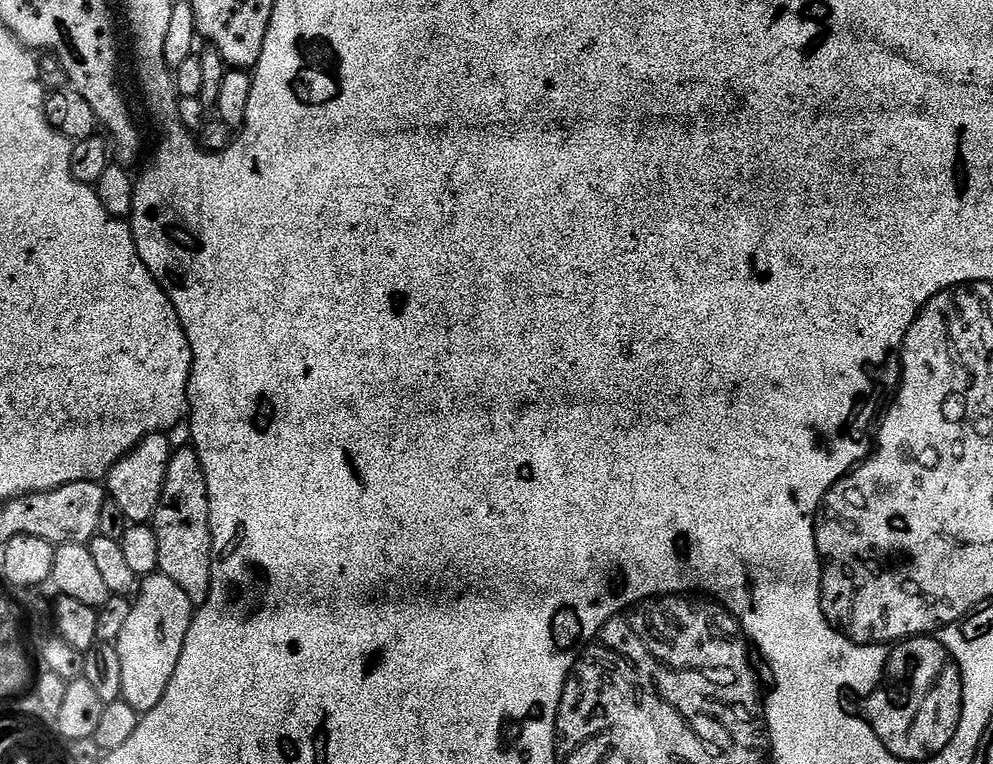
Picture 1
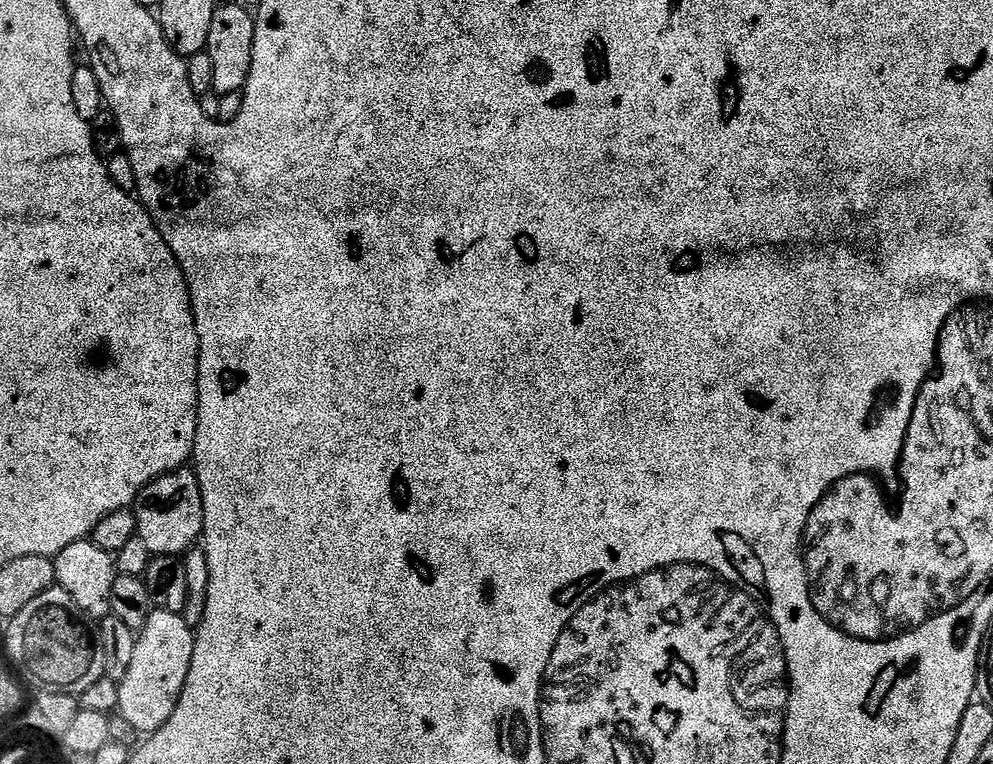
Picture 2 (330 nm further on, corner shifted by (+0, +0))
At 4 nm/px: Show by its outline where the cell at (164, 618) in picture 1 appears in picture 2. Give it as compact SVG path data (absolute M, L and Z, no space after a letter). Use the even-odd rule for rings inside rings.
M156 608L150 614L146 626L136 638L134 659L126 669L126 678L118 681L120 686L120 706L118 715L126 718L139 734L157 732L182 698L186 686L186 674L190 674L190 662L194 658L194 629L186 626L183 615L179 612L167 612Z

